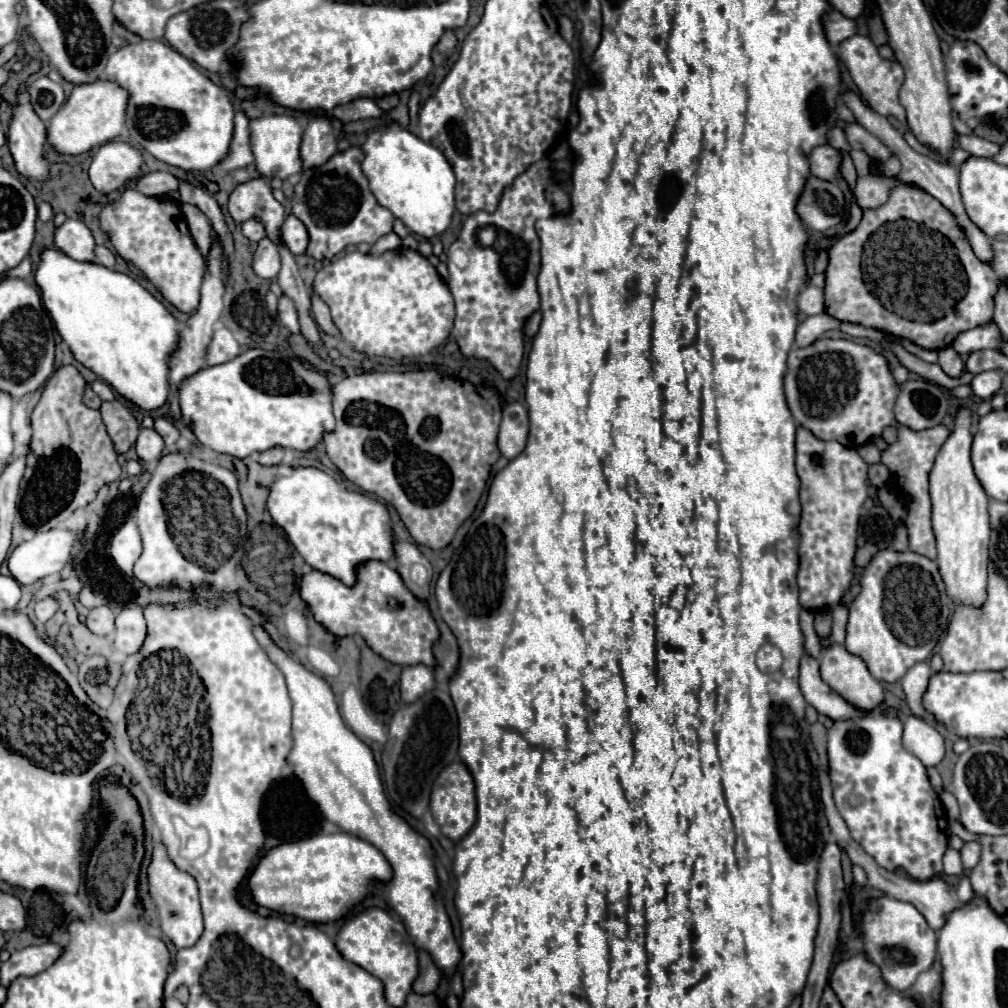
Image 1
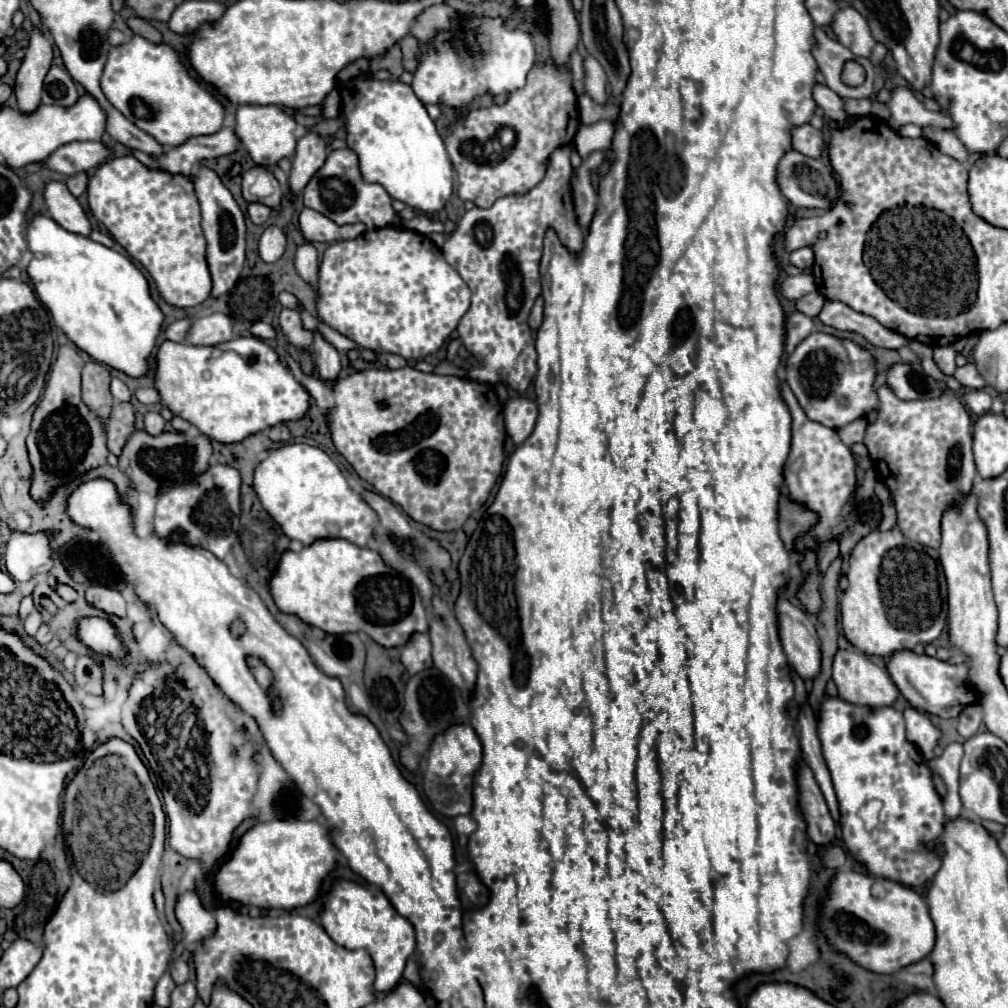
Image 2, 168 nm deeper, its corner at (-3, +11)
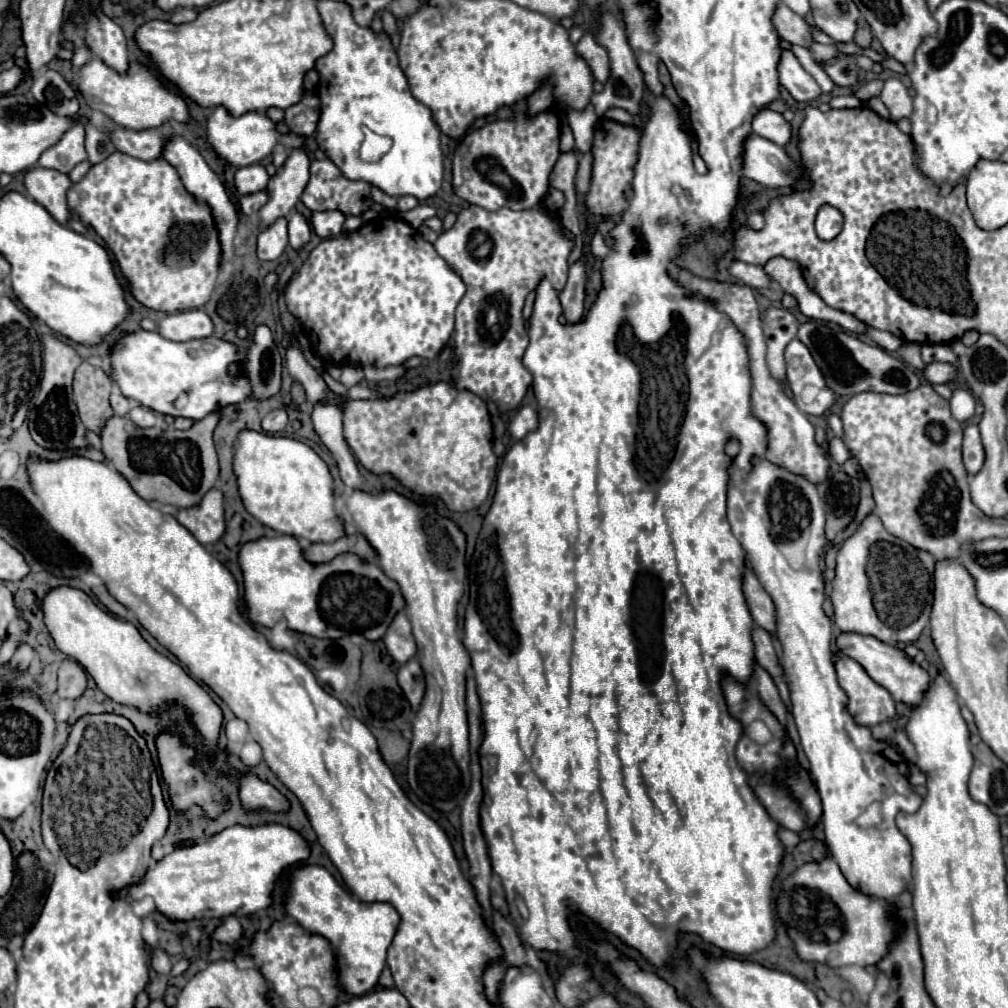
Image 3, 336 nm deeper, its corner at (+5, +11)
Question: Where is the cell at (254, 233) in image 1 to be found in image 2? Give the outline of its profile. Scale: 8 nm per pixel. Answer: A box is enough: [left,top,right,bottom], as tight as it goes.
[247,203,271,225]

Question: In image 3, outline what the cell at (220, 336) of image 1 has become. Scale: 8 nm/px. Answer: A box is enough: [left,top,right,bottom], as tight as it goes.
[157,309,213,341]

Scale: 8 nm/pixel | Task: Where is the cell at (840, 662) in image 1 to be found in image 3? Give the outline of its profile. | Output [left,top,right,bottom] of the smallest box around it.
[835,657,895,727]

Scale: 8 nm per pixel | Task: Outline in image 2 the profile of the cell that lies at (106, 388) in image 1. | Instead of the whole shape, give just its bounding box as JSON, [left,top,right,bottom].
[111,379,131,401]

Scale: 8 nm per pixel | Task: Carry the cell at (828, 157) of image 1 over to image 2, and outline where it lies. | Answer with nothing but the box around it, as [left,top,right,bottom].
[793,125,825,159]

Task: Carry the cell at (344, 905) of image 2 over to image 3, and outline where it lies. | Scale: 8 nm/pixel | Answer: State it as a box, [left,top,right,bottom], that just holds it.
[283,865,399,995]

